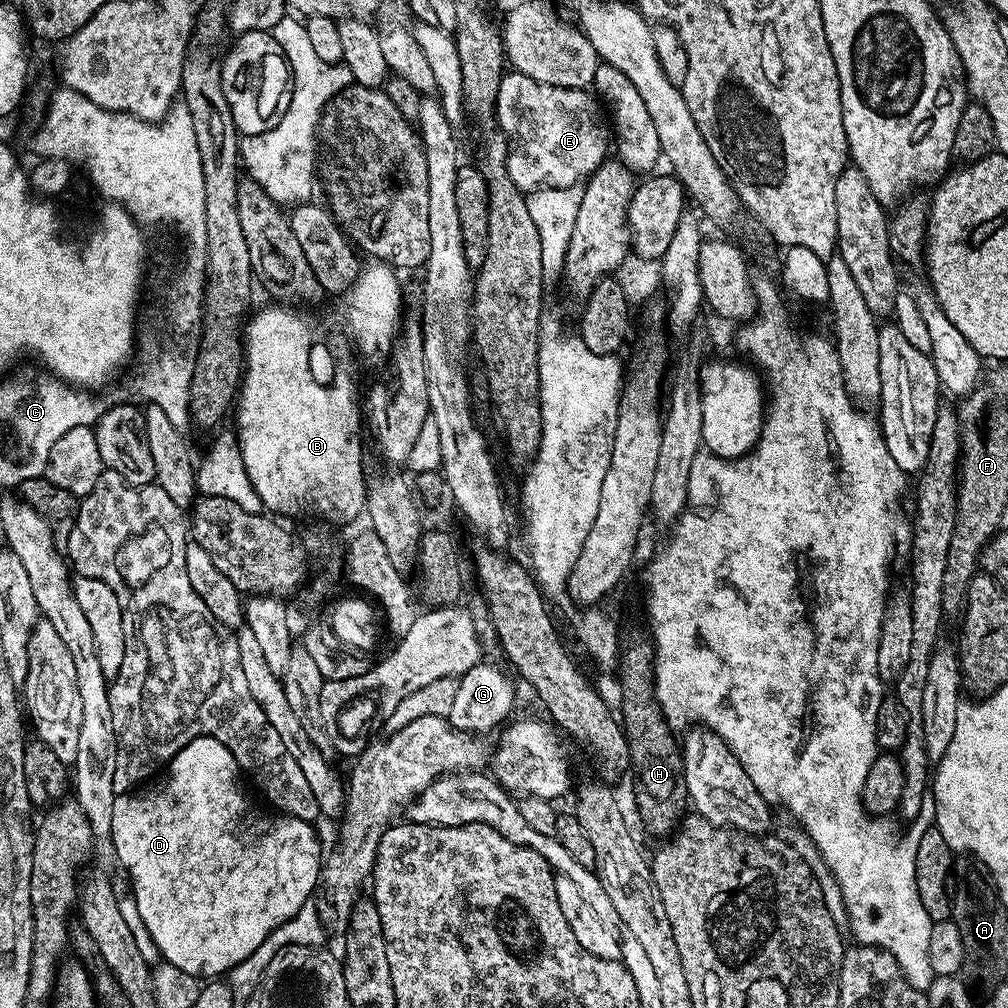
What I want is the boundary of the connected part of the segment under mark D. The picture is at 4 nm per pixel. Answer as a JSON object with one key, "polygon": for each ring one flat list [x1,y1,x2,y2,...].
{"polygon":[[199,736,186,742,186,746,182,746,182,750,178,750,178,754,174,754,168,761,167,771,168,777,161,784,154,785,153,788,144,786,139,790,117,795,114,802,114,818,112,819,112,841,114,842,116,859,119,867,124,867,128,871,129,878,132,879,132,896,136,899,136,912,140,915,140,920,144,923,149,938,156,943,157,950,164,955,161,957,167,963,178,966,178,970,186,970,191,976,220,978,238,966,244,959,250,958,272,931,276,930,278,926,282,926,287,920,294,919,303,904,313,899,320,882,322,867,320,840,316,837,315,830,312,829,315,827,309,821,300,820,296,816,283,814,263,816,262,813,255,812,252,809,251,798,244,793,244,788,240,785,240,779,242,779,240,761,222,742,218,742,218,738]]}

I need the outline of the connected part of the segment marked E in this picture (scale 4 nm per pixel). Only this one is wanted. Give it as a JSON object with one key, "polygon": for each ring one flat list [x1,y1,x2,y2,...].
{"polygon":[[510,70,505,73,503,79,500,80,498,98,496,99,496,114,497,125,504,133,505,139,509,145,508,156,508,176,512,181,519,186,523,192,535,191,537,188,573,188,579,185,584,179,587,179,596,171,598,165,602,164,607,157,606,150,610,148,610,130,600,124,600,108,596,102,597,97,587,89,568,89,562,87,554,87,552,85,545,85,536,80,524,75,524,73]]}

